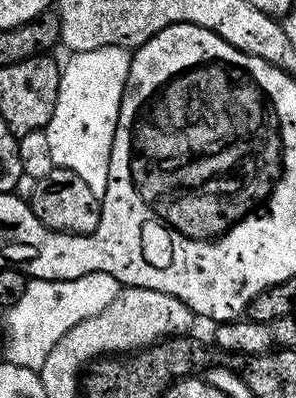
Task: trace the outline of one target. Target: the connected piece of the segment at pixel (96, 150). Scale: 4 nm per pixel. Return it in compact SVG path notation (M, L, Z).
M104 46L91 48L91 52L70 53L69 63L61 66L59 96L55 100L55 112L44 128L51 160L54 167L75 172L98 196L105 193L107 176L111 164L111 144L115 140L115 128L119 120L121 93L125 91L125 81L129 71L130 51L124 46Z

